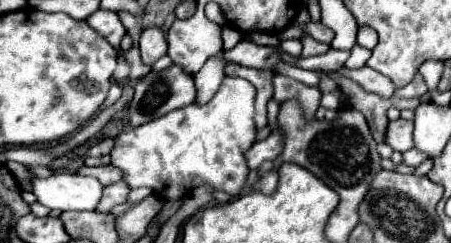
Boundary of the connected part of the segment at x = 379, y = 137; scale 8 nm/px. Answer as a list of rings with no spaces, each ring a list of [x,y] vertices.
[[[331,73],[329,77],[349,97],[351,105],[365,115],[365,119],[367,119],[367,123],[371,127],[373,139],[377,143],[385,143],[385,129],[387,129],[387,123],[389,123],[387,109],[391,107],[391,101],[389,99],[381,99],[375,93],[367,93],[361,85],[357,85],[355,81],[351,81],[349,77],[343,77],[339,73]]]

